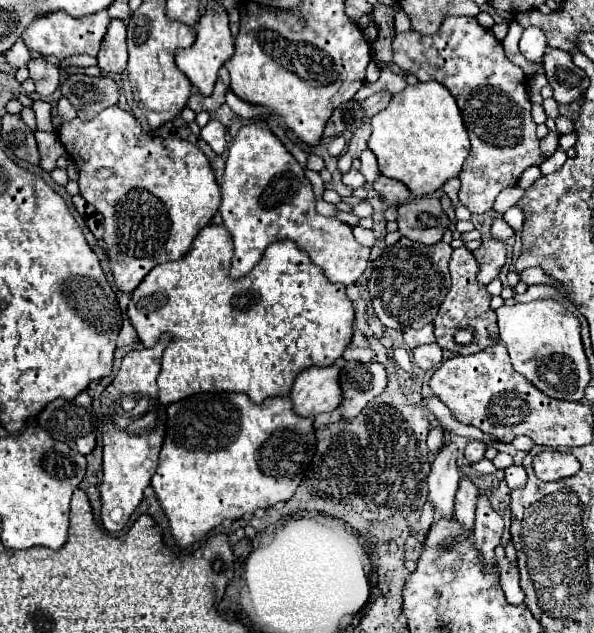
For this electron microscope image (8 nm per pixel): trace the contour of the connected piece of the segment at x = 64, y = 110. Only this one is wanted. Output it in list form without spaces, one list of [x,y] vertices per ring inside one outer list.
[[[60,99],[58,101],[58,105],[56,105],[56,109],[58,109],[58,115],[64,119],[64,121],[70,121],[70,119],[74,119],[76,117],[76,109],[70,105],[70,101],[68,99]]]

